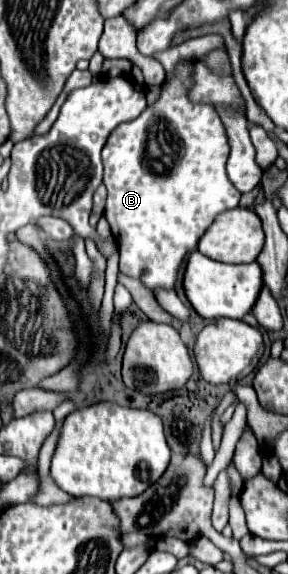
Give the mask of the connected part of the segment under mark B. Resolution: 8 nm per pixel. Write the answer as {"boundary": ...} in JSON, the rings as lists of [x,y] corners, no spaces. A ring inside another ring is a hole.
{"boundary":[[[179,61],[173,69],[173,75],[171,77],[165,77],[163,85],[161,85],[161,95],[159,99],[147,107],[137,119],[129,121],[129,123],[123,123],[119,125],[107,139],[105,147],[103,147],[103,167],[105,167],[105,173],[103,173],[103,183],[109,191],[107,195],[107,207],[105,207],[105,219],[109,221],[111,225],[111,231],[113,231],[113,237],[119,241],[119,251],[121,251],[121,261],[119,261],[119,269],[131,277],[139,277],[151,291],[155,287],[165,287],[165,289],[173,289],[175,285],[175,279],[177,279],[177,271],[179,271],[179,265],[181,261],[185,259],[185,255],[189,251],[195,251],[197,249],[197,241],[199,237],[205,233],[205,229],[213,223],[213,219],[227,211],[227,209],[235,209],[239,205],[239,197],[241,193],[233,187],[233,183],[229,181],[227,173],[225,173],[225,163],[227,163],[227,157],[229,157],[229,145],[227,145],[227,139],[223,135],[223,123],[219,121],[219,115],[217,111],[207,105],[207,103],[193,103],[189,99],[189,89],[193,87],[193,61]]]}

